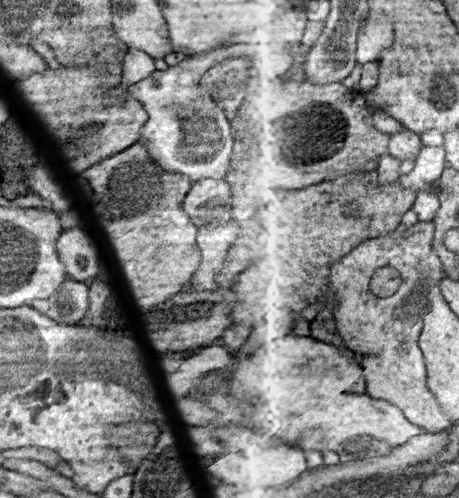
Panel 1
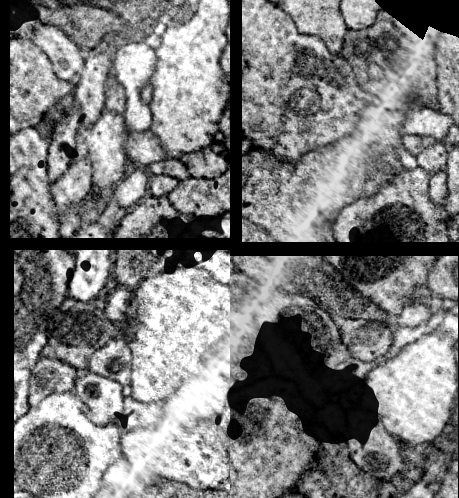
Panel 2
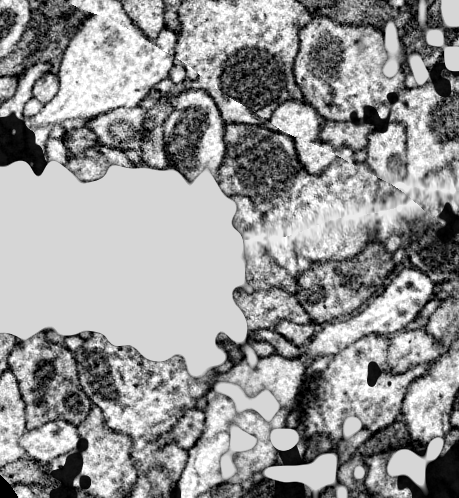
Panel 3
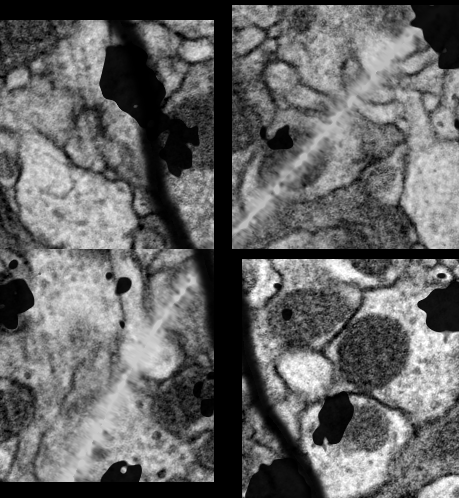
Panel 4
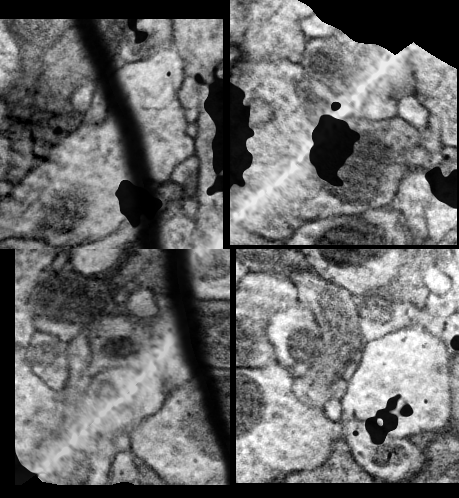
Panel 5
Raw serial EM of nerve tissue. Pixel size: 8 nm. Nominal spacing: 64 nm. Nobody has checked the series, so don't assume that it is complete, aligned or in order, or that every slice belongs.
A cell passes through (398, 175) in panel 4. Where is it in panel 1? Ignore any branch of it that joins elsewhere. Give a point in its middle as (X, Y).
(224, 81)

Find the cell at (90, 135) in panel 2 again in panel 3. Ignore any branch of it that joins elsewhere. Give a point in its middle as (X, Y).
(355, 390)

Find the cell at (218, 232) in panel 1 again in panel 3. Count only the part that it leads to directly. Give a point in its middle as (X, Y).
(282, 249)

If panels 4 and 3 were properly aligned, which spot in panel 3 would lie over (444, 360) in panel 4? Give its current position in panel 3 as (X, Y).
(241, 9)

